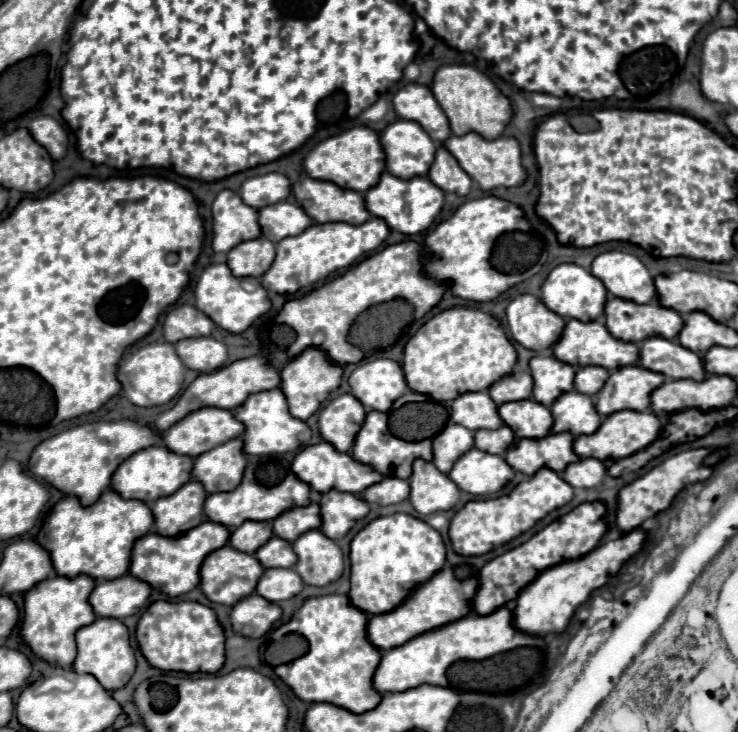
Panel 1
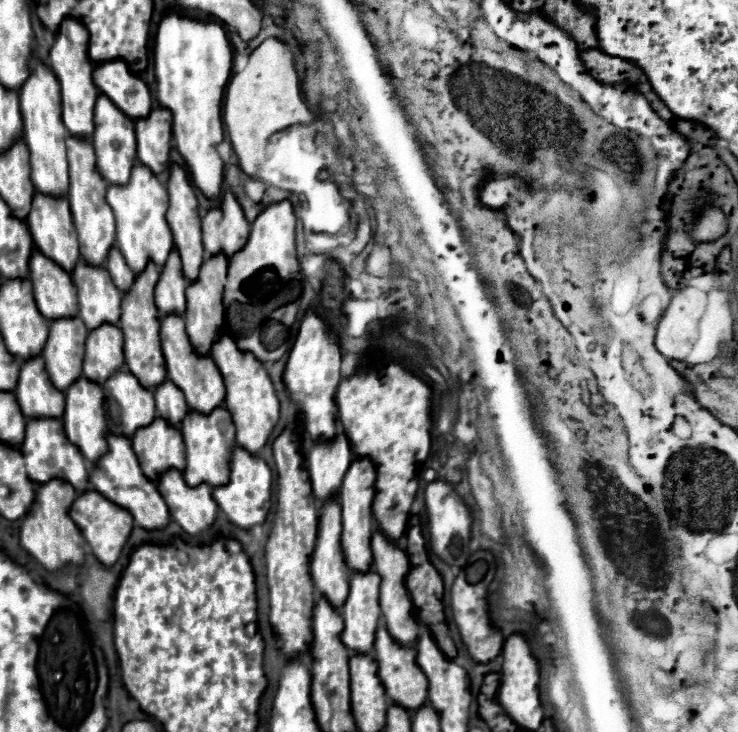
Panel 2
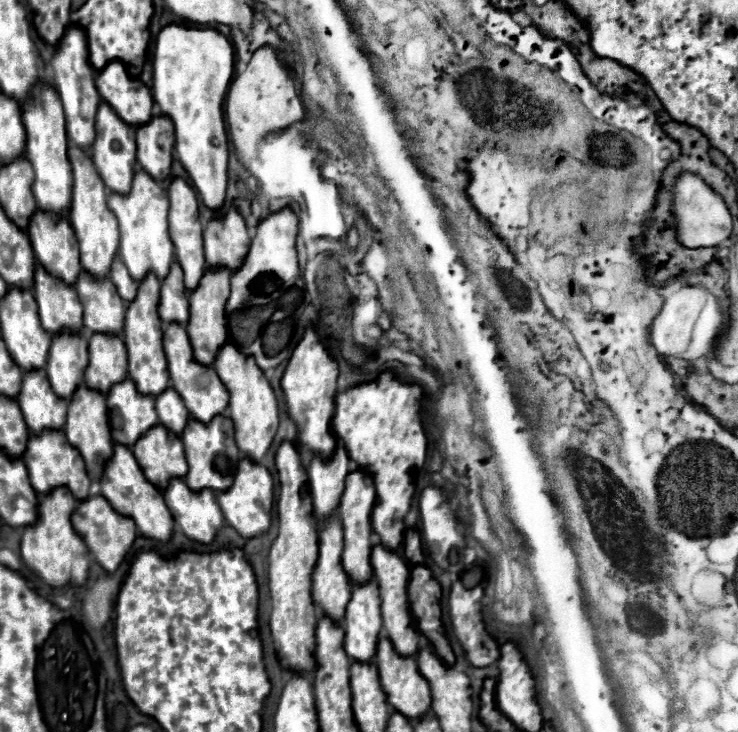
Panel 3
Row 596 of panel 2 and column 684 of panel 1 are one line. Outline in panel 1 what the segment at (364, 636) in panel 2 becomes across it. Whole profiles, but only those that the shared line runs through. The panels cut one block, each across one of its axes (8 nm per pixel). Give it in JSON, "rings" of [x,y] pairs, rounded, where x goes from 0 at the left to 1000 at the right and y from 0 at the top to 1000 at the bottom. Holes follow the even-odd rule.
{"rings":[[[883,459],[867,470],[867,497],[913,519],[957,516],[954,495],[943,481],[894,459]]]}

